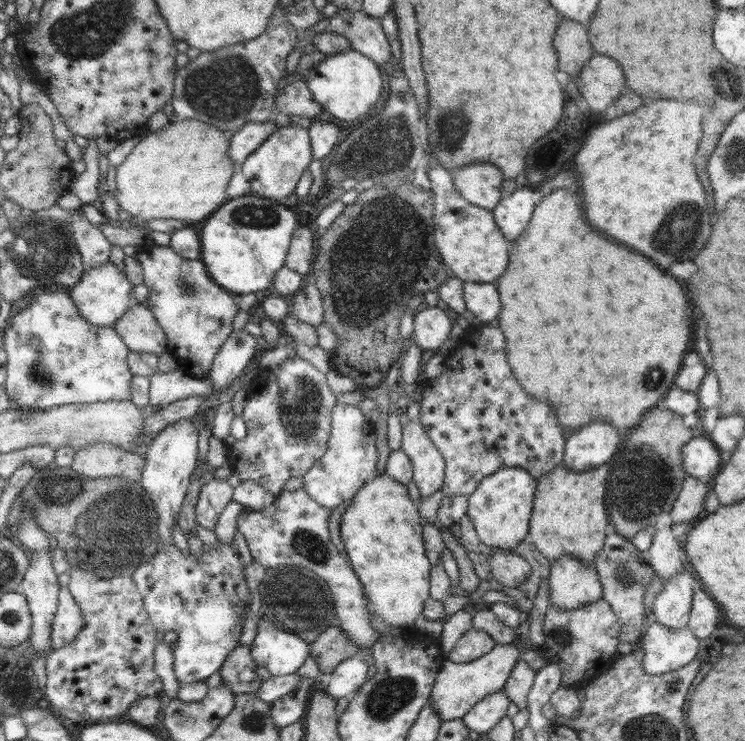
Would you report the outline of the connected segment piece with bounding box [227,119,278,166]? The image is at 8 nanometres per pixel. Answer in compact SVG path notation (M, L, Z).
M271 119L266 122L248 122L242 130L236 132L231 138L229 158L243 166L246 158L257 150L278 128L278 125Z

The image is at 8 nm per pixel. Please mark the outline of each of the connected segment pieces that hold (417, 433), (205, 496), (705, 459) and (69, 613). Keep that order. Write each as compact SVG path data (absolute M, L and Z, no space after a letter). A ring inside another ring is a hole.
M420 419L409 421L401 429L401 449L412 461L412 481L426 497L441 490L444 484L446 461L436 449L434 441L428 437Z
M211 479L202 485L198 502L195 506L195 520L206 529L213 530L220 513L231 501L233 486L228 481Z
M692 430L692 438L682 446L682 466L688 475L711 480L719 471L725 458L704 433Z
M66 587L59 588L57 606L56 615L51 623L50 643L52 643L52 649L73 642L83 626L81 610Z

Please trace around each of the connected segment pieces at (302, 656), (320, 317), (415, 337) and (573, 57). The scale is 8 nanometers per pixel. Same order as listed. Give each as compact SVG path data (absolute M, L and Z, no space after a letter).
M264 617L258 621L258 634L250 645L257 666L265 666L274 676L292 674L310 654L310 643L270 625Z
M308 279L293 296L289 298L292 315L314 328L324 323L324 307L322 297L313 282L308 284Z
M422 306L414 313L414 332L410 341L422 351L432 351L449 338L452 330L451 316L435 306Z
M570 19L560 22L554 46L558 50L560 70L572 78L576 78L583 70L584 64L594 56L584 26Z

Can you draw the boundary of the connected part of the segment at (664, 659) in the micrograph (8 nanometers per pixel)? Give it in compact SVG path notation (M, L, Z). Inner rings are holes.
M650 620L637 645L644 649L644 669L652 675L660 675L688 664L698 654L699 642L688 627L671 630Z

